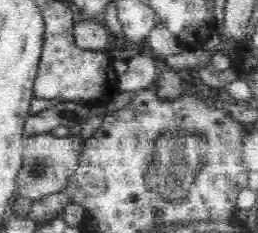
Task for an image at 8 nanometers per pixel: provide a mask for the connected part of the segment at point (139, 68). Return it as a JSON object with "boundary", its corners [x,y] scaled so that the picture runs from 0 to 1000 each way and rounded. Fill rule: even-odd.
{"boundary":[[[574,223],[519,236],[488,258],[488,270],[492,309],[457,330],[465,391],[566,382],[609,339],[597,240]]]}

